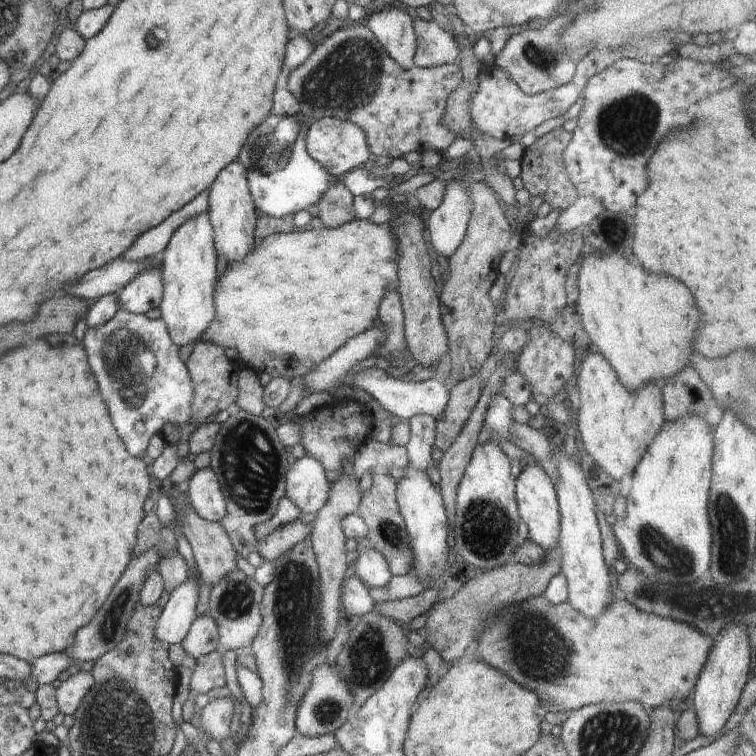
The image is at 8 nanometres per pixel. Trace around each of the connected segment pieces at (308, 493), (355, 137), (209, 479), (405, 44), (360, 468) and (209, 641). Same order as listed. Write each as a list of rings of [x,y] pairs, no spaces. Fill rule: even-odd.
[[[312,456],[294,459],[286,472],[286,496],[300,512],[317,513],[326,504],[330,484],[322,464]]]
[[[324,117],[309,122],[305,144],[307,153],[323,166],[332,178],[342,178],[352,169],[366,164],[371,154],[364,130],[353,122],[336,117]]]
[[[211,467],[196,469],[185,489],[192,508],[204,520],[219,522],[226,516],[227,504],[222,496],[218,479]]]
[[[389,5],[382,8],[379,12],[373,11],[366,24],[370,32],[374,34],[374,38],[377,42],[380,42],[382,48],[386,50],[388,56],[390,56],[398,66],[406,68],[406,70],[414,66],[413,58],[416,54],[416,47],[418,44],[412,18],[405,9],[402,9],[400,6]]]
[[[370,438],[358,448],[353,464],[354,476],[357,478],[372,470],[389,472],[392,468],[405,468],[409,464],[408,452],[406,446],[378,442]]]
[[[209,615],[195,617],[181,644],[192,659],[206,656],[219,646],[218,624]]]

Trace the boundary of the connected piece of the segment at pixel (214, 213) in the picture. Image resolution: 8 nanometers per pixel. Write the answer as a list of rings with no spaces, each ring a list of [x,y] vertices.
[[[240,160],[232,161],[220,171],[208,190],[208,214],[214,232],[217,253],[226,258],[227,264],[244,258],[255,248],[254,232],[258,212],[250,196],[248,170]]]

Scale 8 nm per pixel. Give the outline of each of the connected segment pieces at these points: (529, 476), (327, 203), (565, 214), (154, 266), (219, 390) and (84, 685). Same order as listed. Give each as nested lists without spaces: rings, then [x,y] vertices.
[[[538,464],[524,467],[520,476],[515,479],[515,492],[517,498],[518,514],[520,519],[528,526],[528,539],[536,542],[544,550],[552,550],[558,544],[560,530],[560,514],[558,498],[552,478],[544,468]]]
[[[340,180],[332,182],[326,188],[316,206],[319,210],[318,217],[326,228],[342,226],[355,217],[353,194]]]
[[[579,196],[574,204],[560,212],[556,228],[560,232],[574,232],[582,229],[604,209],[600,202],[596,202],[596,198]]]
[[[160,256],[146,260],[146,266],[138,272],[138,276],[134,276],[118,294],[120,309],[144,315],[160,306],[164,298],[161,266]]]
[[[196,341],[192,354],[185,362],[190,374],[192,388],[194,388],[191,420],[194,420],[196,424],[206,422],[206,418],[212,414],[229,410],[230,406],[236,402],[238,376],[234,374],[233,364],[224,354],[224,350],[225,348],[216,346],[212,342]]]
[[[73,671],[66,681],[56,690],[59,712],[73,715],[90,692],[95,678],[89,672]]]

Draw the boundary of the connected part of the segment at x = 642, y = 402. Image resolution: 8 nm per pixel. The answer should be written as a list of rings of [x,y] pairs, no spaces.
[[[591,349],[580,364],[580,372],[573,385],[581,400],[579,407],[574,410],[574,421],[582,446],[592,456],[596,471],[614,480],[632,475],[650,442],[664,426],[664,404],[658,386],[648,384],[644,390],[630,390],[618,382],[612,366],[595,349]]]

